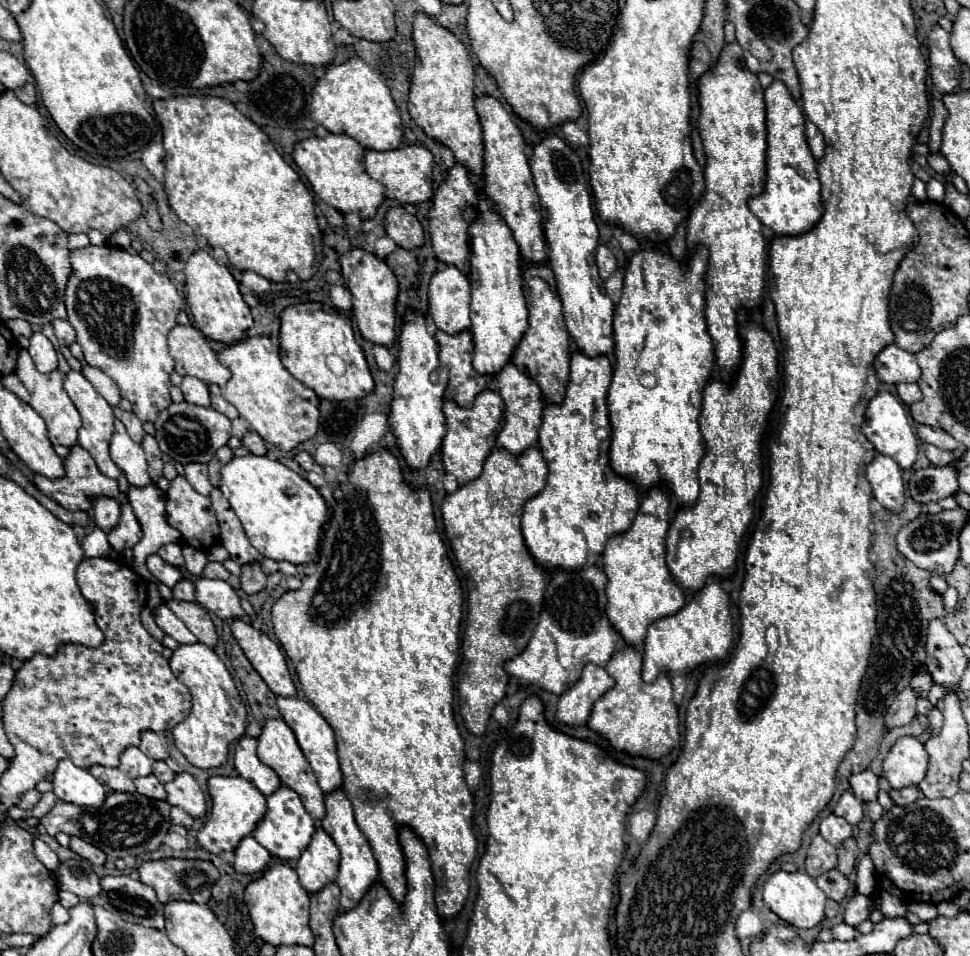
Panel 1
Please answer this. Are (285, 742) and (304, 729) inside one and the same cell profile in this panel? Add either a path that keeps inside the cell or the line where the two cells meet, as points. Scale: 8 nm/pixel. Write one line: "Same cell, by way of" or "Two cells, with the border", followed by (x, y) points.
Two cells, with the border (281, 717), (295, 733), (297, 742), (305, 758), (307, 758), (307, 762), (311, 765), (323, 794), (326, 795)

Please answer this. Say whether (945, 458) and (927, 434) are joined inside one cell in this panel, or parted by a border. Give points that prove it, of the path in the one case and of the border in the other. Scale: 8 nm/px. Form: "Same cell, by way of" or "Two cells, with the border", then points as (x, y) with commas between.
Two cells, with the border (923, 444), (932, 444), (937, 448), (942, 448), (943, 450), (956, 452)

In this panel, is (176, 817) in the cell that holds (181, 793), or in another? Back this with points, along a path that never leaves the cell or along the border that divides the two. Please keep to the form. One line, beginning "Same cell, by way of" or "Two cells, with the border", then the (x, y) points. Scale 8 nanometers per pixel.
Two cells, with the border (172, 807), (182, 808), (183, 810), (185, 810), (185, 812), (187, 812), (187, 814), (190, 814), (194, 819)

